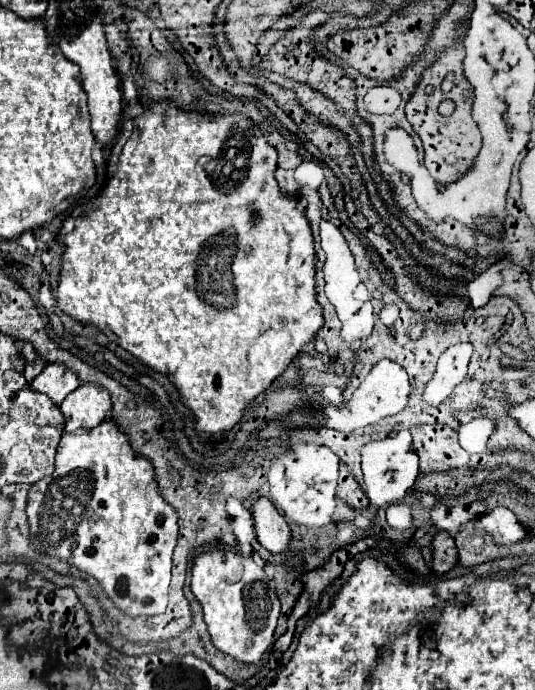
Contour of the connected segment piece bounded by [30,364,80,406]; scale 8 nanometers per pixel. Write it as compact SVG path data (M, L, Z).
M48 364L32 382L30 388L34 392L46 394L56 406L62 404L62 400L74 392L80 386L78 378L74 378L72 370L66 370L62 364Z

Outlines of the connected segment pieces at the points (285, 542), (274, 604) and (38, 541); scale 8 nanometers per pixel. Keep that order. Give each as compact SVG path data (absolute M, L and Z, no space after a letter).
M260 498L252 510L258 542L272 554L286 554L290 550L292 532L284 516L274 508L268 498Z
M232 548L212 550L196 556L190 586L202 604L214 646L244 664L258 664L274 644L274 628L280 616L280 600L264 568L252 558L238 556Z
M106 420L100 426L96 426L94 430L76 430L74 434L62 434L60 444L58 444L58 450L56 450L56 468L54 468L54 474L50 478L42 478L34 486L30 486L26 514L28 514L28 526L30 526L30 544L38 552L46 552L50 556L56 556L56 558L64 560L66 564L78 568L80 572L92 576L100 584L100 588L104 590L104 594L114 602L114 606L118 610L122 610L128 616L154 616L154 614L162 614L166 610L166 606L168 606L170 568L172 568L172 550L176 546L176 536L178 536L176 512L160 496L158 486L156 486L156 480L154 480L154 468L152 468L152 464L144 456L138 456L130 448L128 438L118 430L116 422Z

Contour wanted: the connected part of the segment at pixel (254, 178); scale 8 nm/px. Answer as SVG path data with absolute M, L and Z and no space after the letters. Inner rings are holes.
M158 102L152 108L146 108L134 120L134 130L118 158L118 170L108 182L106 200L88 216L76 218L76 228L64 238L66 250L62 254L60 284L56 292L58 308L82 324L96 326L120 348L136 356L144 366L150 366L152 370L168 376L176 386L182 404L190 412L194 412L194 432L210 432L208 438L214 442L220 440L220 432L228 432L240 422L252 400L266 388L270 388L270 384L292 364L298 352L308 342L312 342L324 326L322 306L316 300L314 284L314 238L308 218L298 212L296 202L282 194L278 188L278 182L274 178L276 158L278 156L274 146L270 146L260 128L242 114L200 116L168 106L168 102ZM202 156L208 156L208 164L198 162Z

